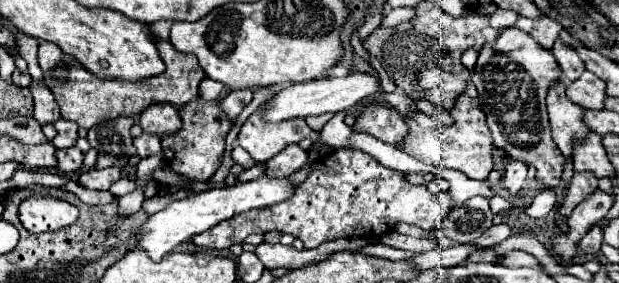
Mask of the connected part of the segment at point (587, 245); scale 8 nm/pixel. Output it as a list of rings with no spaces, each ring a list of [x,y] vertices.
[[[595,224],[595,226],[589,228],[589,232],[581,238],[579,248],[581,248],[585,254],[599,254],[601,244],[603,244],[603,232],[601,232],[601,228]]]

